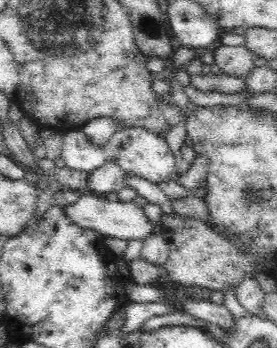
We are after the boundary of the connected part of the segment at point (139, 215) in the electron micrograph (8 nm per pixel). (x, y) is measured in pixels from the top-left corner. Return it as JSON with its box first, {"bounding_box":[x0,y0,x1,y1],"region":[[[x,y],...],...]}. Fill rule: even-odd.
{"bounding_box":[63,193,158,240],"region":[[[83,193],[75,204],[67,204],[63,212],[71,223],[81,229],[93,230],[102,238],[121,238],[121,240],[147,240],[151,234],[157,234],[158,225],[153,225],[149,218],[145,217],[146,209],[137,207],[133,202],[112,202],[102,196]]]}

